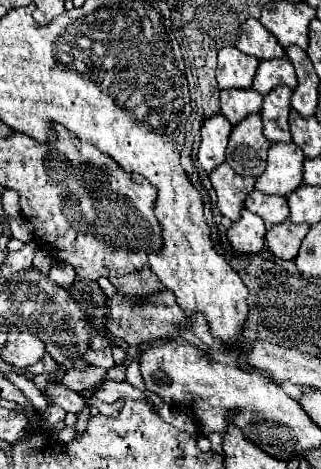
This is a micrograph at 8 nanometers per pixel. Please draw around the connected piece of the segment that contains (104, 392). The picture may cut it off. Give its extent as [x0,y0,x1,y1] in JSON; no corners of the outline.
[93,380,155,408]

